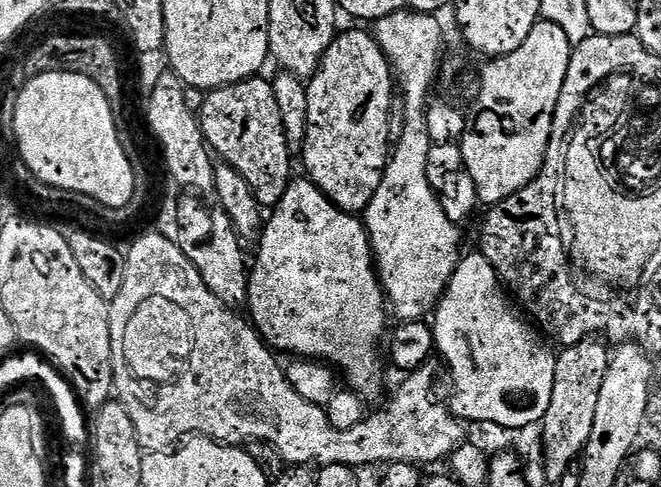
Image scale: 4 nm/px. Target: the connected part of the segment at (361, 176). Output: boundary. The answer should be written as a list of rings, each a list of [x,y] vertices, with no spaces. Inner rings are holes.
[[[371,31],[368,32],[344,32],[333,39],[332,44],[326,51],[324,57],[320,59],[320,65],[316,68],[316,73],[307,81],[306,87],[308,90],[308,125],[304,131],[304,147],[302,155],[304,155],[304,168],[307,179],[318,186],[318,190],[322,193],[329,202],[337,204],[344,212],[353,214],[363,213],[368,207],[370,198],[374,196],[380,182],[384,167],[388,164],[390,155],[390,140],[388,144],[388,123],[392,120],[392,88],[394,92],[394,73],[392,65],[388,63],[384,57],[384,51],[380,49],[376,42],[376,37]]]

